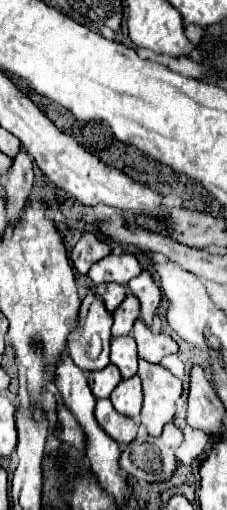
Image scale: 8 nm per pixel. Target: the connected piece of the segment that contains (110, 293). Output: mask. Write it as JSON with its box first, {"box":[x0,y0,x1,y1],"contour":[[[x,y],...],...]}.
{"box":[96,283,126,313],"contour":[[[106,283],[96,287],[96,295],[102,299],[104,307],[114,313],[114,309],[124,301],[126,297],[126,287],[124,285],[114,285],[114,283]]]}

